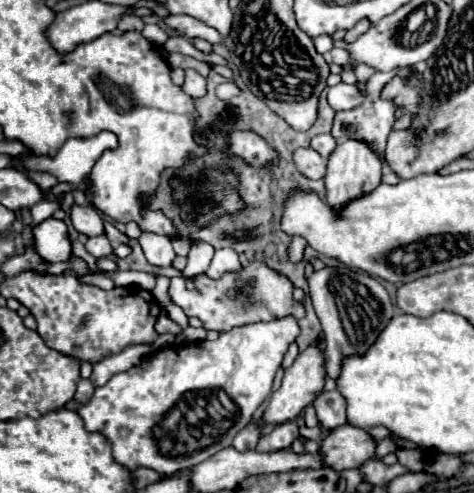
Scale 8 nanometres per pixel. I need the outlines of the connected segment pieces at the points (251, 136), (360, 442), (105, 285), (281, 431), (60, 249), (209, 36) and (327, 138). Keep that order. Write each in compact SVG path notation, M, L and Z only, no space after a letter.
M234 131L230 137L230 153L242 157L250 165L264 165L268 161L276 161L278 155L274 149L252 131Z
M340 425L332 429L322 439L318 449L324 465L332 467L334 471L356 469L366 459L374 457L374 451L376 443L372 441L372 437L364 429L352 425Z
M98 273L79 276L78 281L80 281L80 283L88 283L88 285L96 285L96 287L100 287L100 289L112 289L112 287L114 287L114 283L112 283L108 277L98 275Z
M288 421L288 423L282 423L282 425L276 425L274 431L266 437L260 439L256 451L260 453L270 453L270 451L278 451L278 449L290 449L292 441L298 439L298 425L294 421Z
M48 217L42 223L34 225L34 243L38 255L50 263L66 261L72 255L68 225L54 217Z
M166 15L164 17L164 23L170 29L178 31L180 35L184 35L188 39L200 37L200 39L206 39L208 43L220 43L222 41L222 37L220 37L220 33L216 29L204 25L202 21L190 17L190 15Z
M326 133L326 135L316 135L316 137L312 139L310 147L312 147L314 151L318 151L322 157L328 157L328 155L334 151L334 147L336 147L336 139L334 139L330 133Z

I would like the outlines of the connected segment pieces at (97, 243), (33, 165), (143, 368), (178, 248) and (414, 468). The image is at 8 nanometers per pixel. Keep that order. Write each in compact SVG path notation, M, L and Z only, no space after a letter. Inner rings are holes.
M90 237L86 241L86 251L94 257L108 257L112 253L112 245L106 237Z
M100 131L94 137L70 137L66 139L66 143L54 153L54 155L36 155L36 153L26 153L26 155L18 155L14 157L18 161L18 165L26 171L40 171L40 173L50 173L56 179L60 177L66 183L80 183L86 175L90 175L92 167L96 165L96 161L100 159L100 155L108 149L116 149L118 147L118 139L112 131Z
M284 317L284 319L270 321L270 323L252 323L252 325L244 325L244 327L234 327L232 331L220 333L220 337L216 341L208 341L206 339L206 341L198 341L198 343L186 343L186 345L180 345L180 347L168 345L164 349L154 351L150 357L146 357L146 361L142 359L136 367L132 367L132 369L128 369L124 373L114 375L106 385L96 387L94 389L94 395L90 397L90 401L84 403L84 405L80 405L76 409L76 413L82 417L84 427L88 431L96 431L96 433L100 433L100 435L106 437L106 441L112 445L112 457L114 457L114 461L120 463L122 467L126 467L128 471L136 471L138 467L150 467L150 469L154 469L154 471L158 471L162 475L172 475L176 471L190 469L190 467L202 463L202 461L206 461L214 453L230 447L234 435L252 421L252 415L256 413L256 409L270 395L272 383L274 383L274 375L276 375L278 367L282 365L282 359L284 359L284 353L288 351L288 345L298 337L298 333L300 333L298 321L294 317ZM122 429L128 429L128 437L122 437Z
M174 237L172 239L172 247L174 247L174 251L178 253L178 255L186 255L188 251L190 251L190 247L192 247L192 243L194 243L194 239L192 237Z
M398 449L398 463L408 471L408 473L422 473L424 471L424 463L422 463L422 453L420 451L406 451L406 449Z

